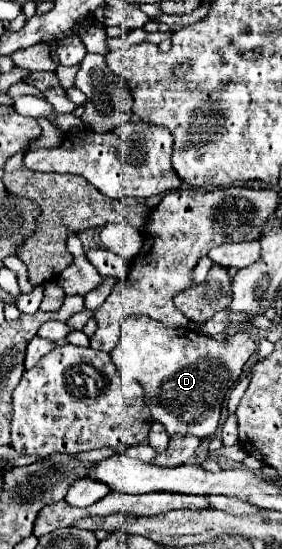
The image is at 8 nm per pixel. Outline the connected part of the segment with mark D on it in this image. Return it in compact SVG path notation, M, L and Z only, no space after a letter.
M133 315L123 321L121 337L119 337L119 343L113 349L111 357L117 363L119 371L121 369L129 371L143 385L145 399L147 399L147 405L151 407L153 419L165 427L165 431L171 439L175 435L183 435L183 437L195 435L195 437L203 439L203 437L209 437L215 433L223 399L225 399L227 391L233 389L235 383L239 381L239 375L243 373L243 367L245 367L247 359L255 353L255 349L257 349L257 343L253 341L253 337L247 331L237 331L231 337L219 339L219 337L209 337L209 335L189 331L183 327L173 329L173 327L167 327L145 315Z

